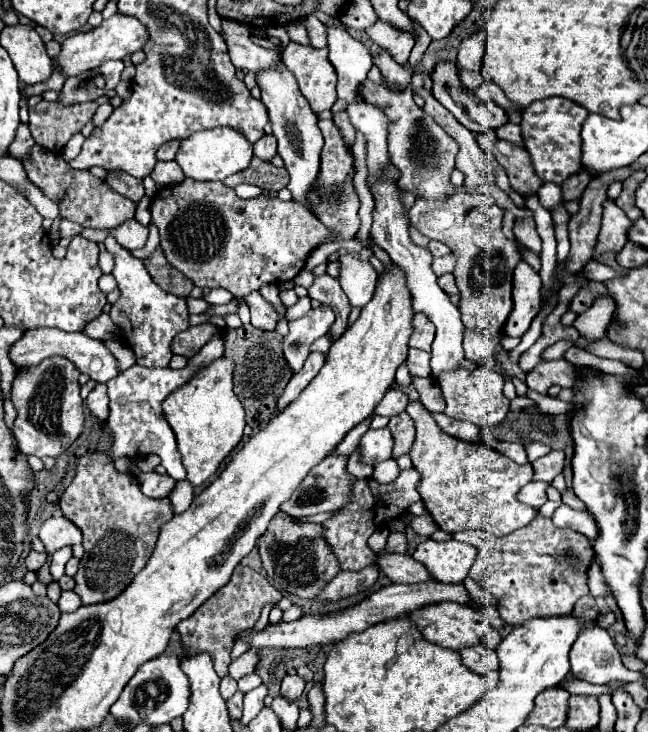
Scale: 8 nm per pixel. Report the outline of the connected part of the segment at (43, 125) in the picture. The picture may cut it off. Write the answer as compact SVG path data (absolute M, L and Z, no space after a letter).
M98 102L74 104L72 108L58 108L56 104L38 104L30 108L30 132L36 144L60 154L66 142L78 134L94 116Z

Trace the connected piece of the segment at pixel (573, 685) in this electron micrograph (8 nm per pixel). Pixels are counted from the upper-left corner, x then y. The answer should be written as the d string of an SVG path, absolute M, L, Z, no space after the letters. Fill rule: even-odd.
M583 680L563 681L560 686L568 690L572 695L594 695L610 694L612 690L606 685L593 685Z

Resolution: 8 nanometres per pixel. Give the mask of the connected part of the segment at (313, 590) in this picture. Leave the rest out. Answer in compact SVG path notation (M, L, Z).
M278 512L276 520L268 526L268 532L260 536L258 552L270 580L282 592L290 592L302 598L316 598L340 572L340 562L324 538L324 526L296 520L284 512Z

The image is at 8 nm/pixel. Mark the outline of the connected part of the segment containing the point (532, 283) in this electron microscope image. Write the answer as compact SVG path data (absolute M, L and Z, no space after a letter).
M524 260L518 262L514 268L514 288L512 288L512 300L514 300L514 312L508 318L508 324L504 326L504 334L508 336L522 336L528 328L534 316L540 310L540 276L538 272Z

